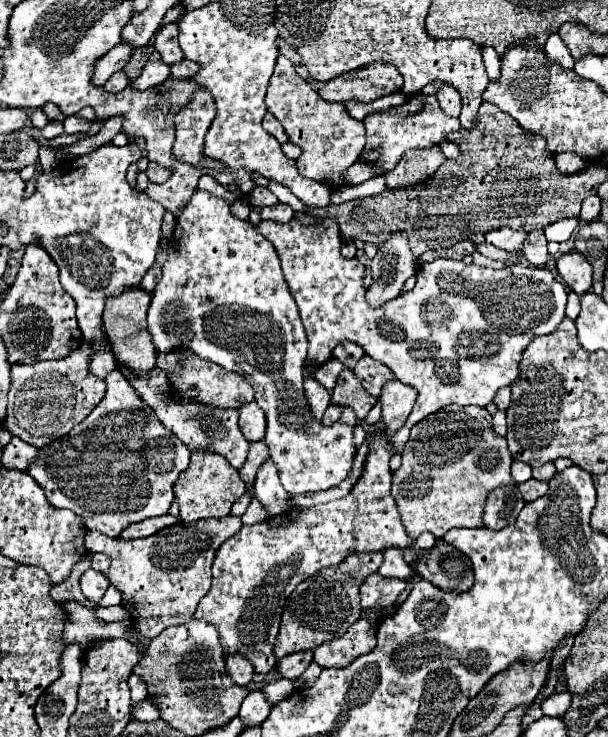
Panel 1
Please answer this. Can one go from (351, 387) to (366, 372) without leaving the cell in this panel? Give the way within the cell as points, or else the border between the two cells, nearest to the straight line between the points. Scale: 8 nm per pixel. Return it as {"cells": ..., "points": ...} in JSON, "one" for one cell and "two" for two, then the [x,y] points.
{"cells":"two","points":[[353,370],[356,377],[362,382],[364,389],[370,395],[379,398]]}

